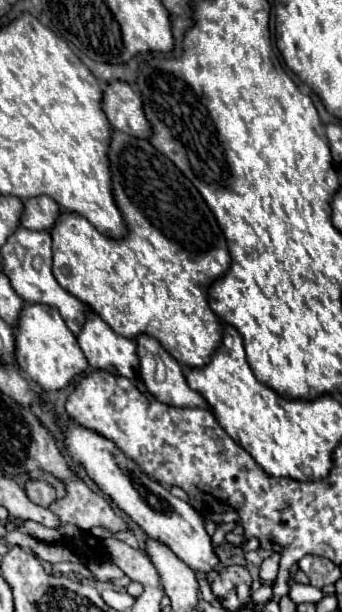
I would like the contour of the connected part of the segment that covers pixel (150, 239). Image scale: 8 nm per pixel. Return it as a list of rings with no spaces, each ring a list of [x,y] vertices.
[[[114,130],[108,158],[114,176],[114,198],[130,232],[124,240],[112,240],[102,236],[86,218],[72,212],[62,214],[50,232],[54,250],[52,272],[64,290],[88,304],[116,334],[130,340],[142,334],[152,336],[182,366],[204,366],[220,348],[224,336],[222,320],[208,304],[208,288],[230,268],[226,238],[194,184],[148,140]]]

